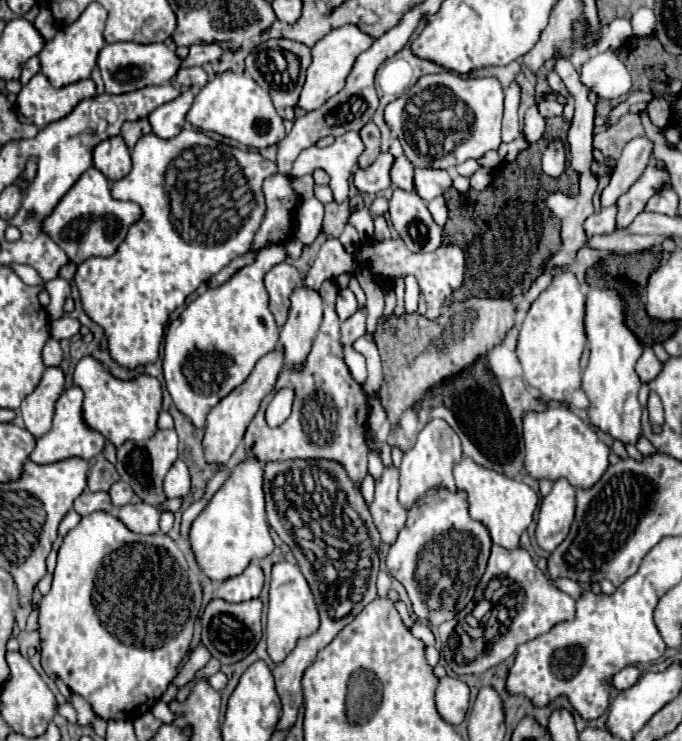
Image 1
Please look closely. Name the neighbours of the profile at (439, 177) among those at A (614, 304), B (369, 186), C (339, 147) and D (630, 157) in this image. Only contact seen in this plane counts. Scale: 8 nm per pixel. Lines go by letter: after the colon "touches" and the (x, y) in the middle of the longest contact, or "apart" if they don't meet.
A: apart
B: apart
C: apart
D: apart

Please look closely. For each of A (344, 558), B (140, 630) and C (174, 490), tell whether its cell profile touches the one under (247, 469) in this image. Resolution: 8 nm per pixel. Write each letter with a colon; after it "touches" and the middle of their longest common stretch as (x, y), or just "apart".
A: touches (264, 498)
B: touches (199, 570)
C: apart

